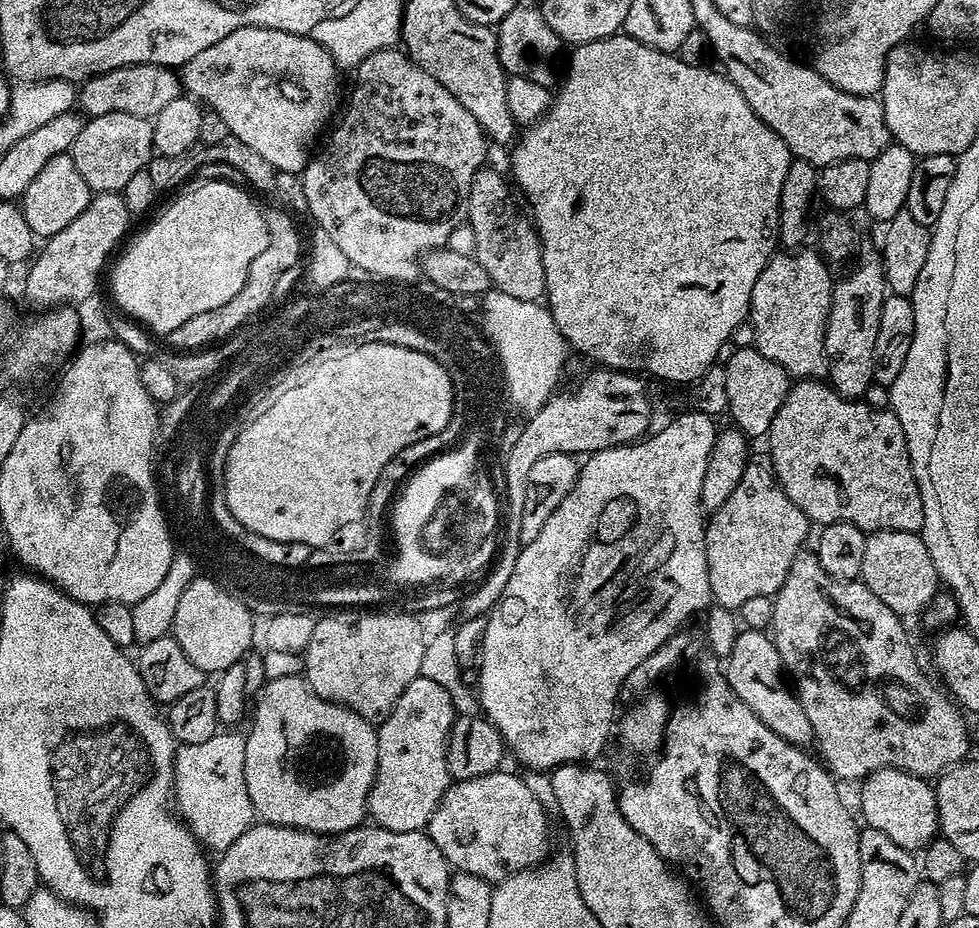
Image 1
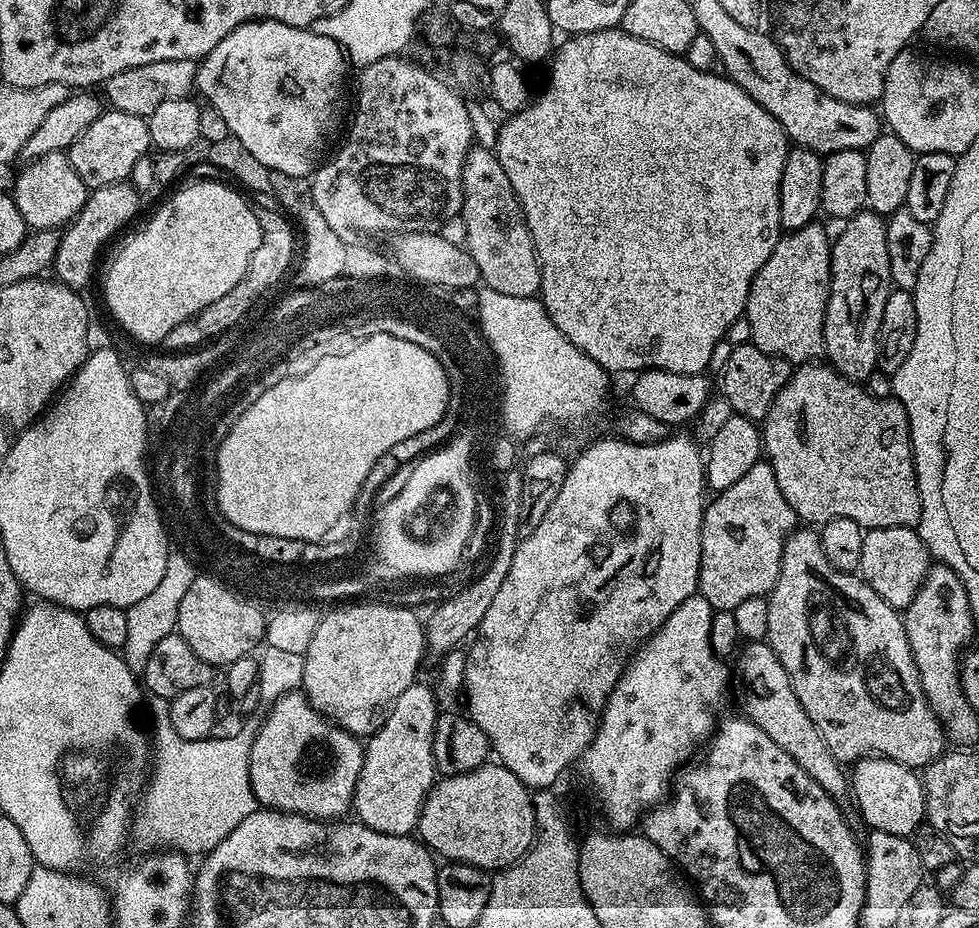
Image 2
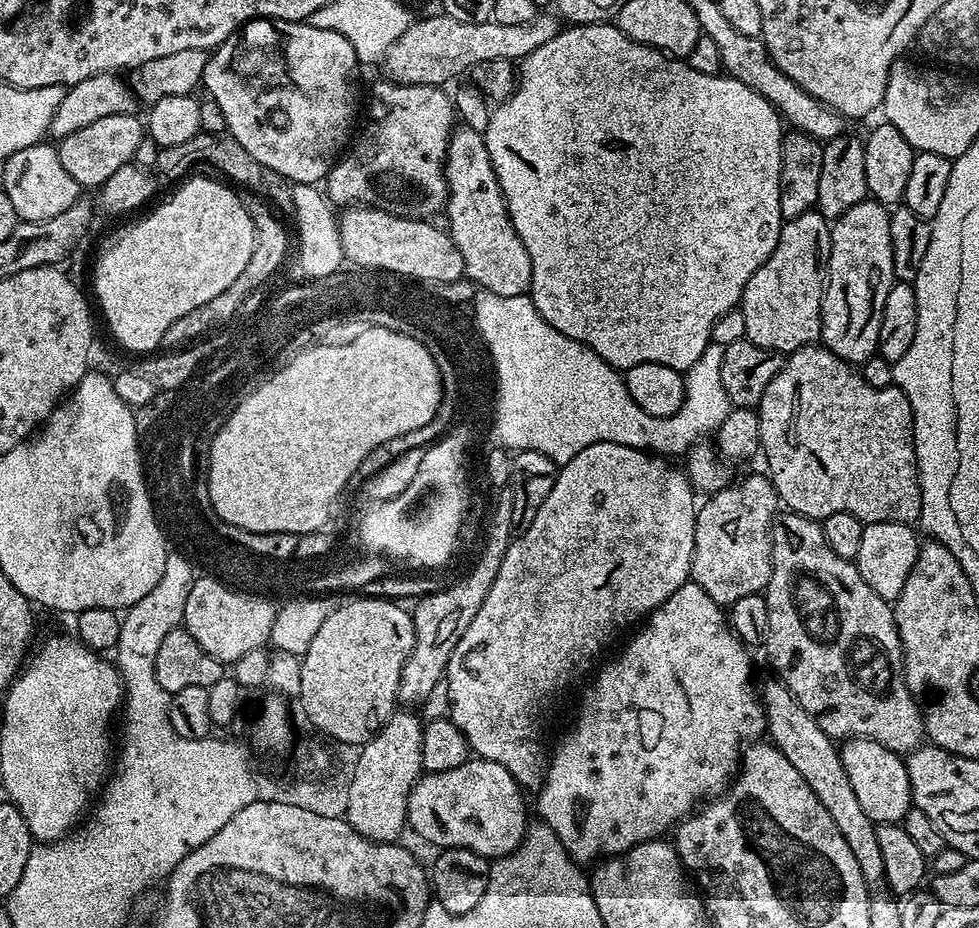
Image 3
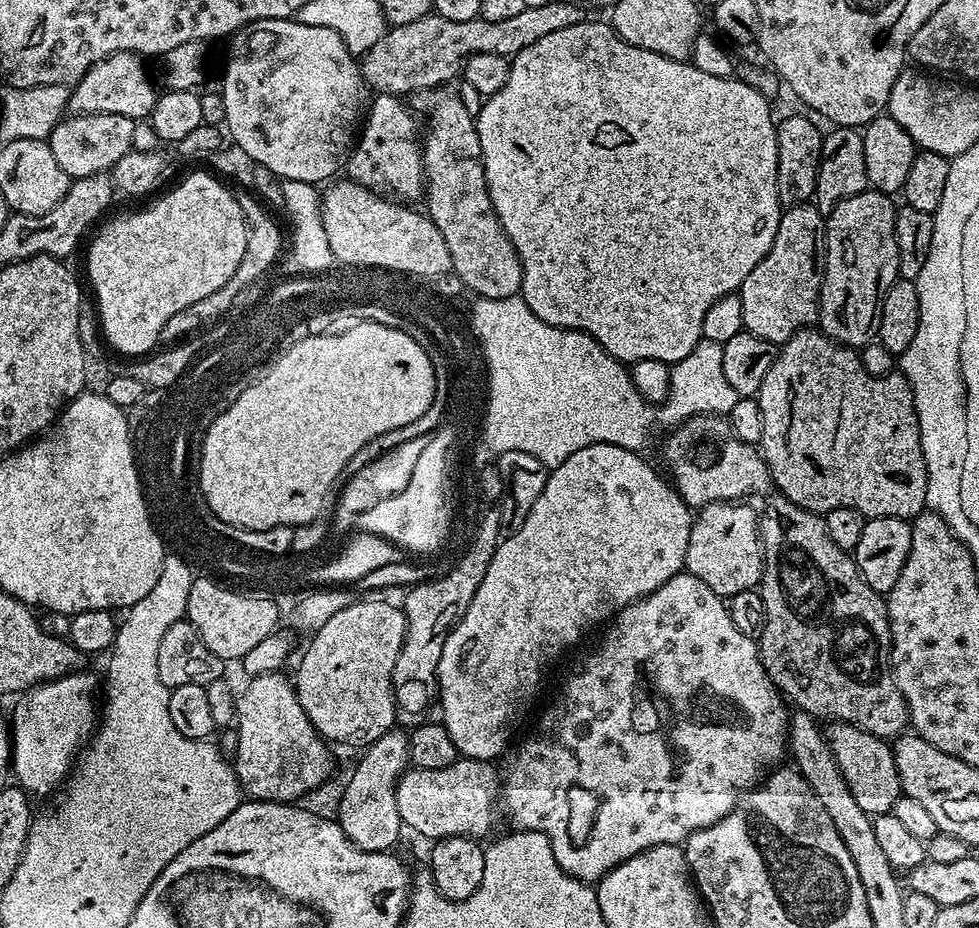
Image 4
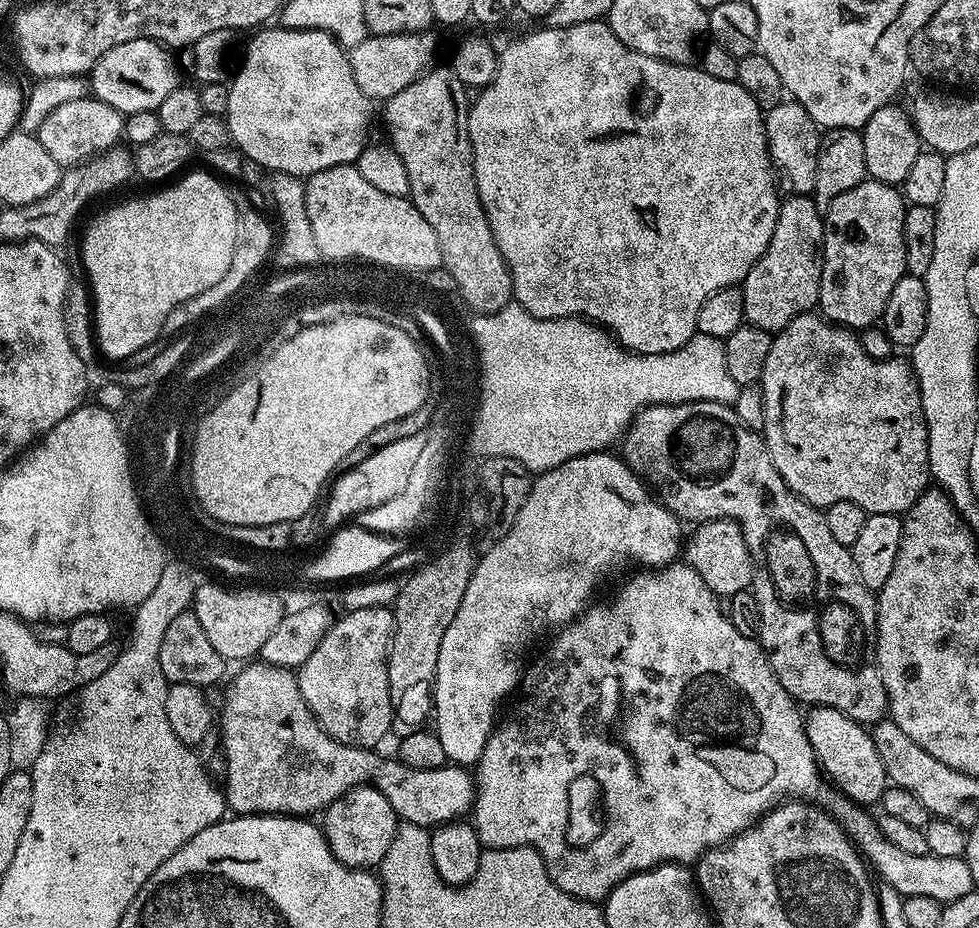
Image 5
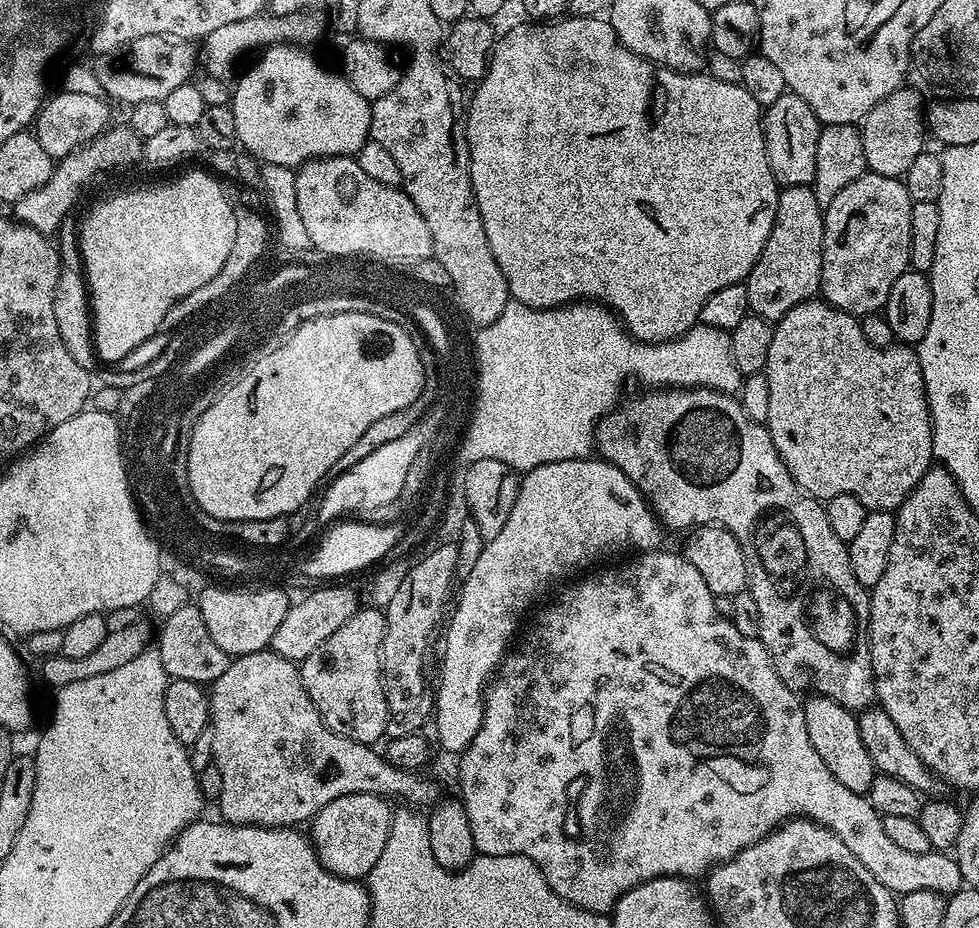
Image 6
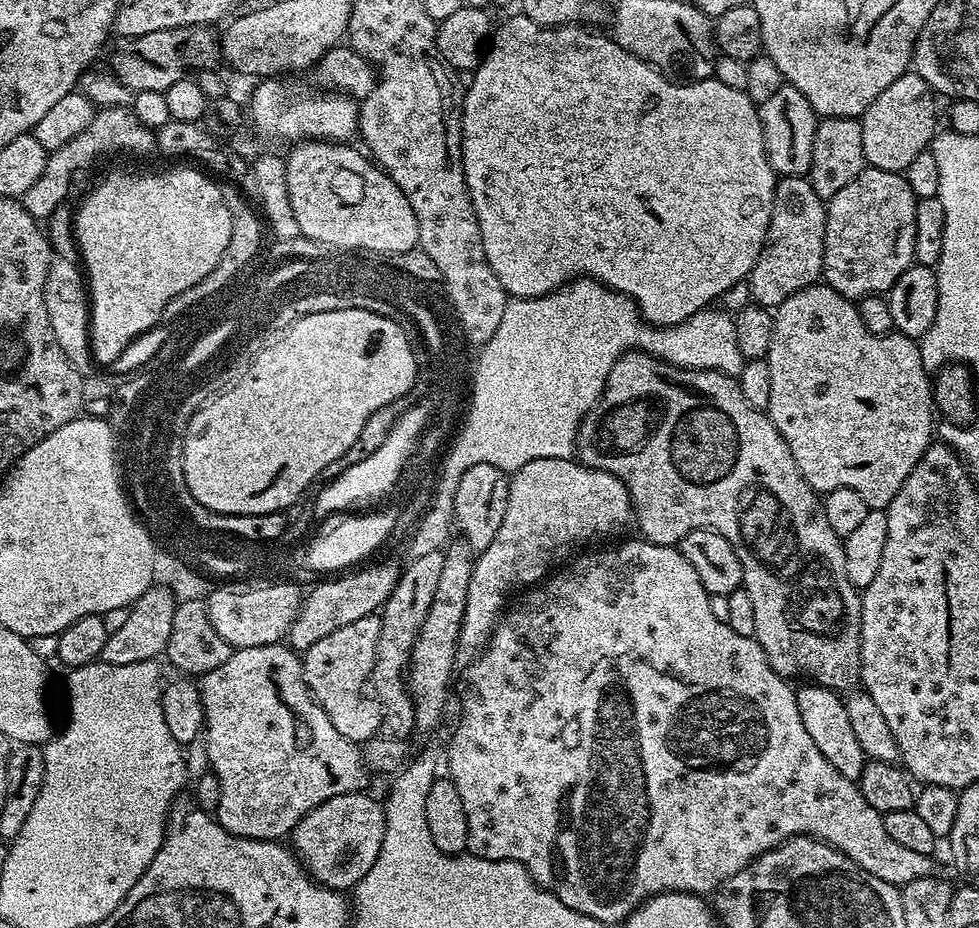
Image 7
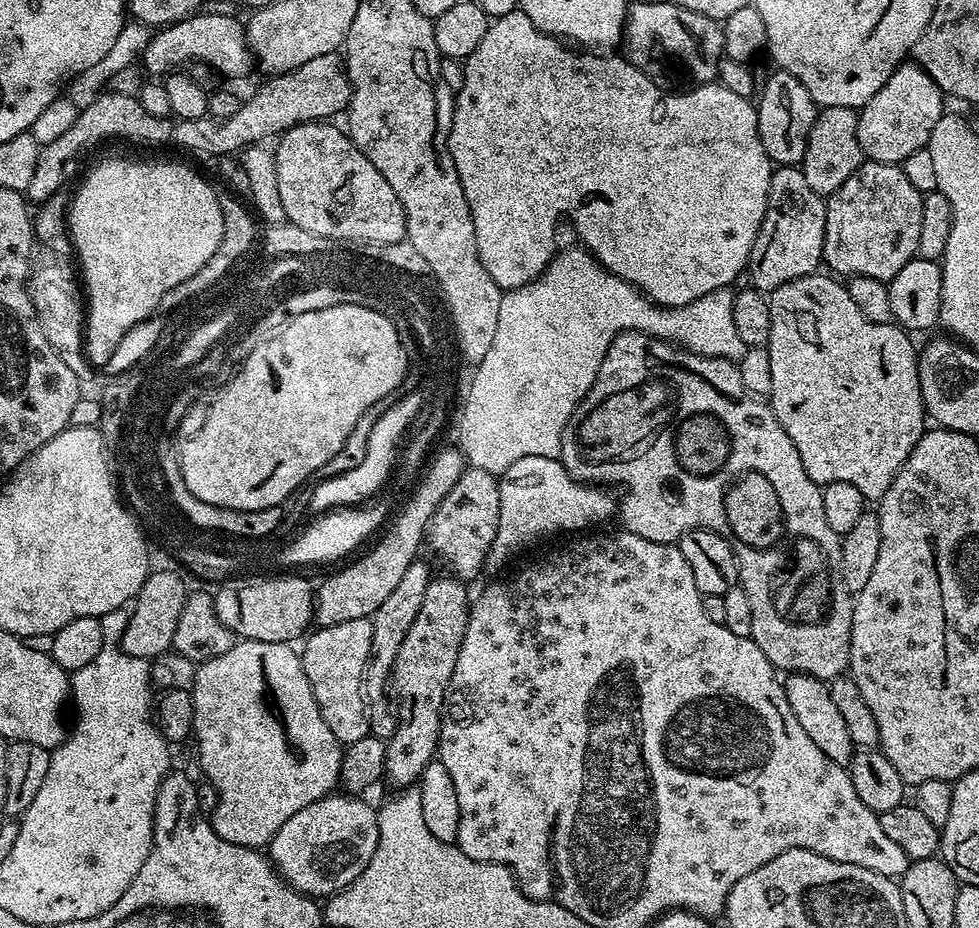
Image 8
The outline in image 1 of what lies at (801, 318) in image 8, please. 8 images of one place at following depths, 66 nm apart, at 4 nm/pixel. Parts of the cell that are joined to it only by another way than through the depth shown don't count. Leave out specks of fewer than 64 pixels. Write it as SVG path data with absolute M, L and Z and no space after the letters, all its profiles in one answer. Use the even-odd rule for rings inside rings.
M800 378L789 387L778 414L774 414L774 422L768 431L766 443L768 443L767 455L771 456L772 465L776 471L776 481L782 486L782 490L790 498L790 502L794 502L794 506L798 506L798 510L802 510L802 514L806 514L813 525L823 526L834 522L850 522L861 528L866 534L881 532L882 530L919 533L923 529L922 494L912 473L912 463L906 446L906 434L902 422L898 422L898 418L891 410L874 410L869 404L865 404L863 399L839 396L831 383L825 382L823 379Z

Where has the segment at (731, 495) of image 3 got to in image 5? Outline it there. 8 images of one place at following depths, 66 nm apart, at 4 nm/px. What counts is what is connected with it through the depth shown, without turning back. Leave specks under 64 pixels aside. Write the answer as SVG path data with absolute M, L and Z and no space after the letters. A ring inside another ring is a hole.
M705 520L693 528L696 529L689 540L687 537L682 556L698 574L698 578L702 578L713 594L721 598L731 598L739 592L749 591L754 565L740 525L733 520Z

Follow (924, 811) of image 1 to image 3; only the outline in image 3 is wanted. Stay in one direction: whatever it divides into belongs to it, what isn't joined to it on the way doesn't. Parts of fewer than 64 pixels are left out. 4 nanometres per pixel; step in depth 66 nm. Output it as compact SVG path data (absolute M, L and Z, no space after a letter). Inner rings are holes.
M854 736L839 745L842 770L850 778L850 787L862 805L862 810L873 824L900 824L907 812L913 808L910 778L904 765L905 757L865 736Z

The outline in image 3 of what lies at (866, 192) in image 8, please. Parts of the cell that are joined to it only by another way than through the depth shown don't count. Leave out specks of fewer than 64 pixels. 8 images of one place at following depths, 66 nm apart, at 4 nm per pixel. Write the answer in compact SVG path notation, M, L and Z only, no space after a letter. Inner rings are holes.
M867 199L850 206L831 225L832 241L828 259L828 278L824 282L824 297L820 307L820 340L847 364L862 366L871 356L877 355L880 343L878 330L882 326L882 306L886 306L886 294L890 294L896 280L894 274L894 254L890 246L890 212L877 200Z

